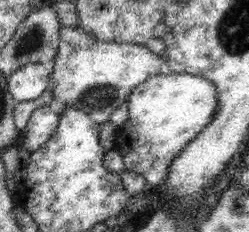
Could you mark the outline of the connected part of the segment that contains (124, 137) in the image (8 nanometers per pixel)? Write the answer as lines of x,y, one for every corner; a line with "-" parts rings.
165,70
136,85
128,98
129,118
118,127
116,134
115,148
123,156
125,171
142,174
146,183
155,189
164,183
171,163
184,151
184,147
212,122
216,114
216,98
216,85
208,78
195,74

